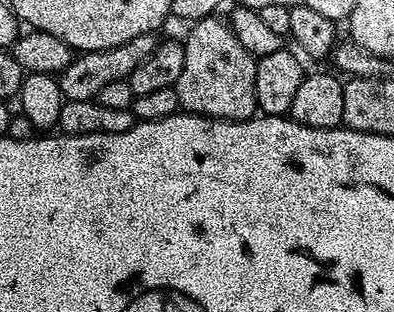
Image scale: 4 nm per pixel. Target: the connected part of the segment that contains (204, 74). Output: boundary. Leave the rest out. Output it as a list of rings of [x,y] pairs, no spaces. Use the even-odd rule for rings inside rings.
[[[211,16],[193,23],[184,37],[184,72],[177,84],[178,104],[183,111],[243,122],[259,113],[256,100],[256,58],[249,54],[233,29]]]

